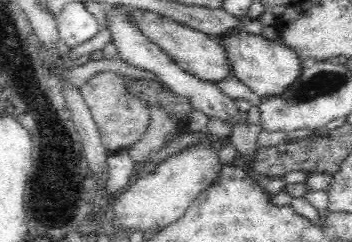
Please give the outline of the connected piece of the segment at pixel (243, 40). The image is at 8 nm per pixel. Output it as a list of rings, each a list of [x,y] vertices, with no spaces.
[[[241,28],[241,30],[231,32],[231,34],[227,34],[218,40],[227,47],[227,55],[229,55],[229,61],[233,67],[233,74],[251,88],[253,94],[262,99],[285,94],[299,80],[301,70],[305,65],[301,62],[299,53],[291,47],[287,47],[281,38],[272,41],[261,35],[247,34],[247,31]]]

